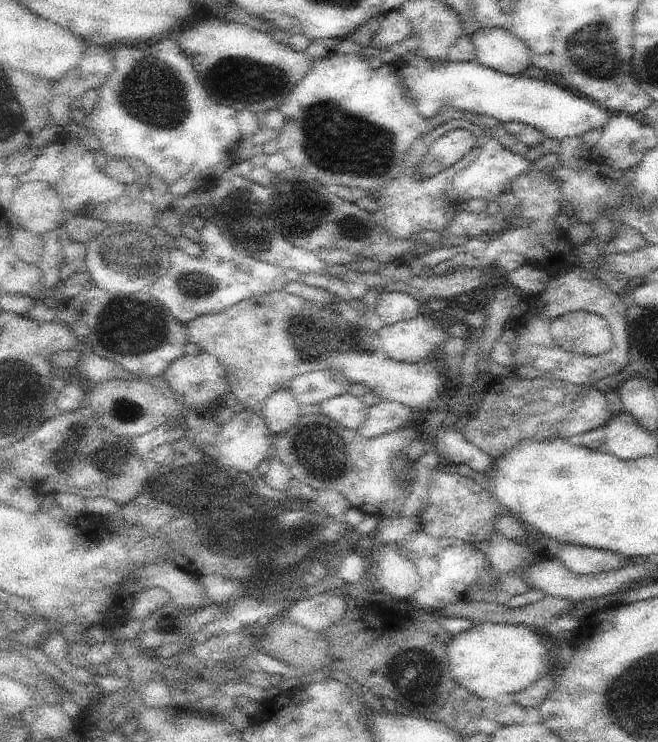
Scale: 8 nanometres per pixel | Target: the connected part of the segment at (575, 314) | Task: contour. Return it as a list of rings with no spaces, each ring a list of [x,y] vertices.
[[[569,308],[551,324],[554,340],[564,349],[579,355],[603,355],[612,350],[615,340],[606,319],[597,313]]]

